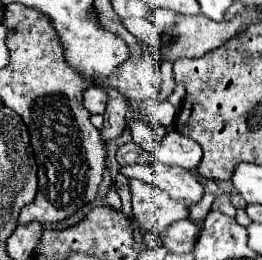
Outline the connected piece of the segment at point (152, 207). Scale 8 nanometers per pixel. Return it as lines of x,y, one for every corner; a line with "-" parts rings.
129,178
129,190
133,200
133,214
143,230
163,230
175,220
187,218
187,206
171,200
165,192

